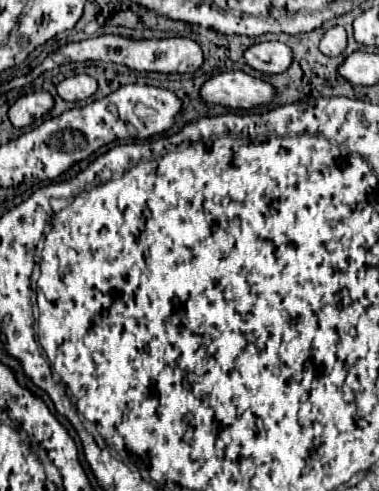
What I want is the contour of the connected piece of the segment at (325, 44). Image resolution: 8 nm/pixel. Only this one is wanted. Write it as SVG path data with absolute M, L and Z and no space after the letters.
M340 25L330 27L330 29L324 33L322 41L320 41L320 51L322 51L324 55L328 55L328 57L336 57L336 55L340 55L344 49L346 49L346 31L344 31L344 27L340 27Z

